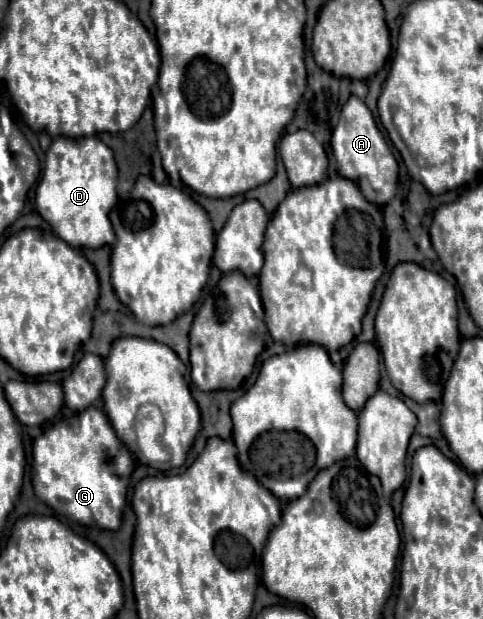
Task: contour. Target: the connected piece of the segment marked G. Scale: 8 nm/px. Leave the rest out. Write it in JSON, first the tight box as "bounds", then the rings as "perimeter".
{"bounds":[32,407,134,529],"perimeter":[[[88,407],[74,417],[54,423],[34,441],[32,457],[32,485],[40,501],[80,525],[96,525],[100,529],[120,527],[134,457],[118,441],[104,411]]]}

